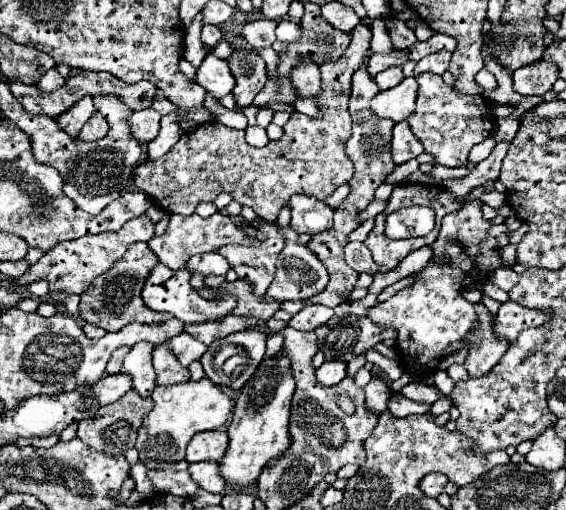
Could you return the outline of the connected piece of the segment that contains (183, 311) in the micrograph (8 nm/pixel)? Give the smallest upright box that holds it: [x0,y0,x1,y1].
[142,263,236,323]

